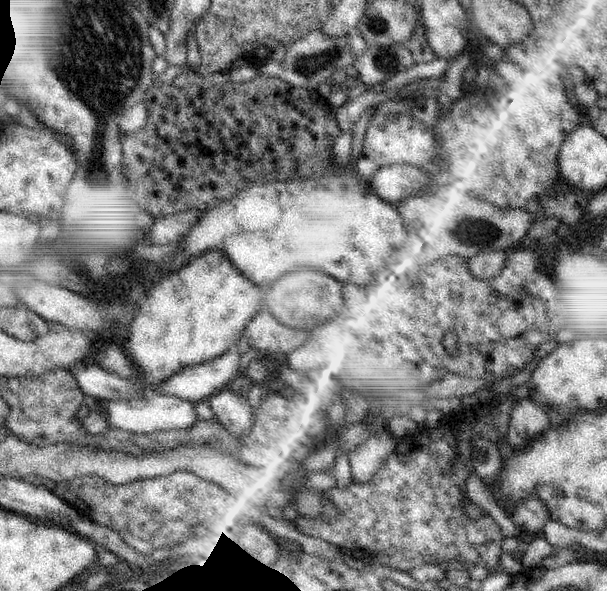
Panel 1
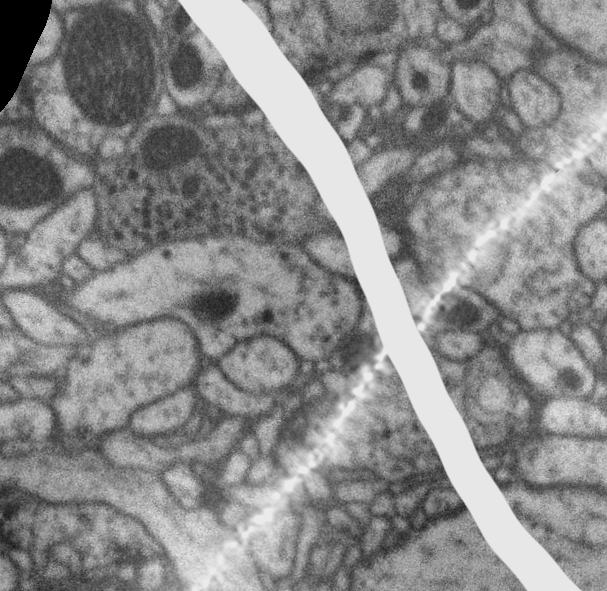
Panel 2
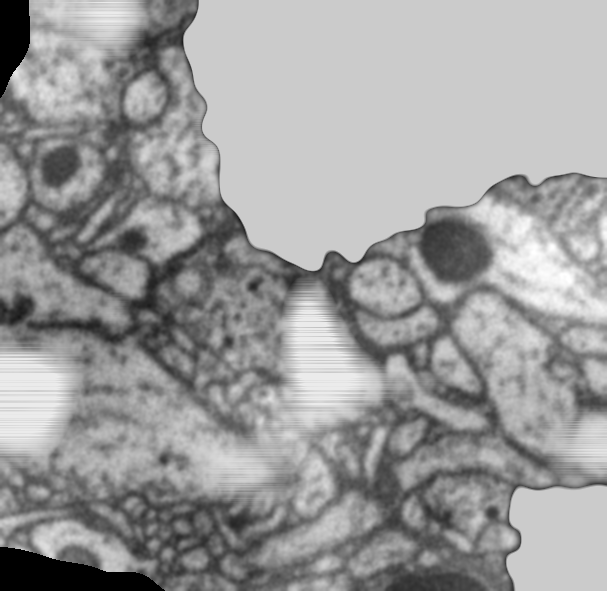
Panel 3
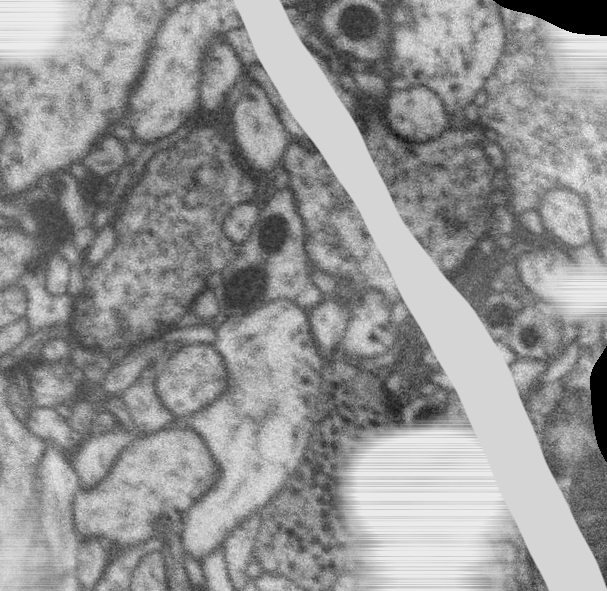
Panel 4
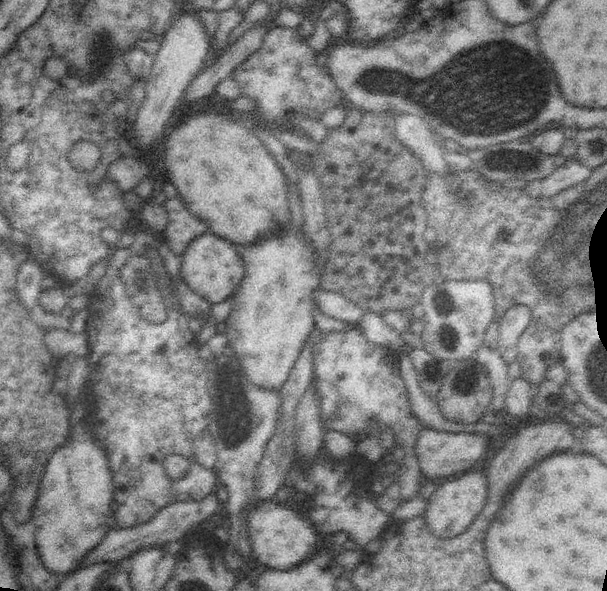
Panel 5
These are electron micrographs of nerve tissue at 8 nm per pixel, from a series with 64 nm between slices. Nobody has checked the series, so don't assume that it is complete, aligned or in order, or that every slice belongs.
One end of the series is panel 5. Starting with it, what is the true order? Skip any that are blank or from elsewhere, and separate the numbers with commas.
5, 1, 4, 2, 3

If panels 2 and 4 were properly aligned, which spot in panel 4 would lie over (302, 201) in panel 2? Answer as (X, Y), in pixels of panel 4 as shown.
(363, 399)

